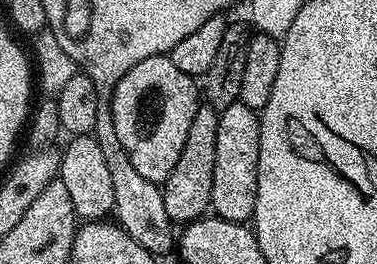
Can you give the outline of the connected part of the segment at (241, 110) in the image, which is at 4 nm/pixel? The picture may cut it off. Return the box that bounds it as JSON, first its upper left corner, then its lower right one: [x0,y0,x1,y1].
[211,102,260,224]

